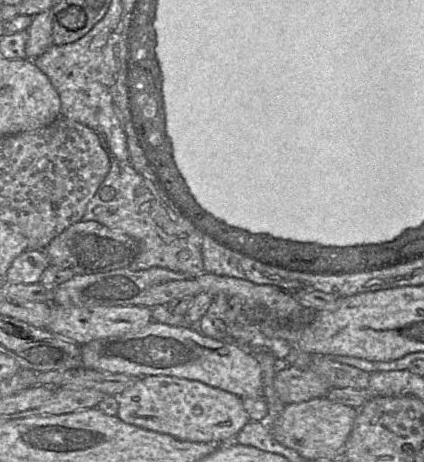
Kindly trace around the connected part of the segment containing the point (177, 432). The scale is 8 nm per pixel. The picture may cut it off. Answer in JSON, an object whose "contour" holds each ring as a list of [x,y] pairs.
{"contour":[[[169,375],[140,378],[117,399],[117,417],[123,422],[190,442],[229,443],[250,421],[239,396],[200,381]]]}

